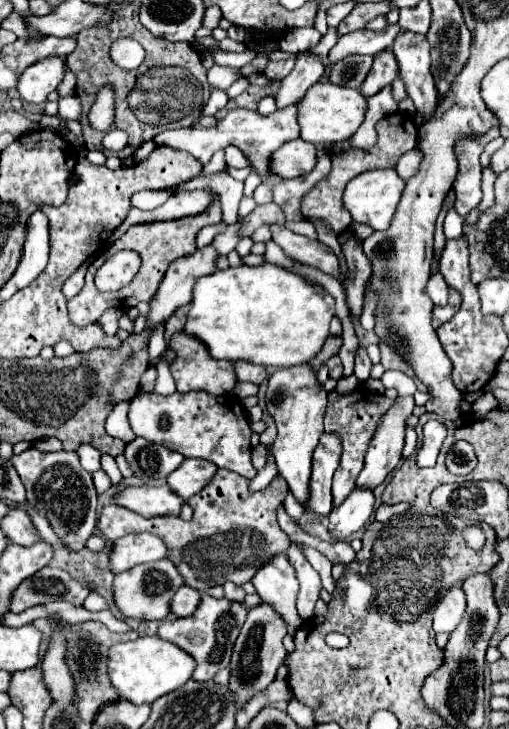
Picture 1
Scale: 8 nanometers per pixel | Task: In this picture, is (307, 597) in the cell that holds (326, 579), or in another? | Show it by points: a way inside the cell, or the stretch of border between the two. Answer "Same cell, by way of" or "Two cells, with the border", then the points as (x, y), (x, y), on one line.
Two cells, with the border (297, 544), (299, 550), (304, 554), (304, 557), (306, 557), (306, 559), (310, 562), (310, 565), (318, 572), (318, 575), (321, 578), (323, 588)

